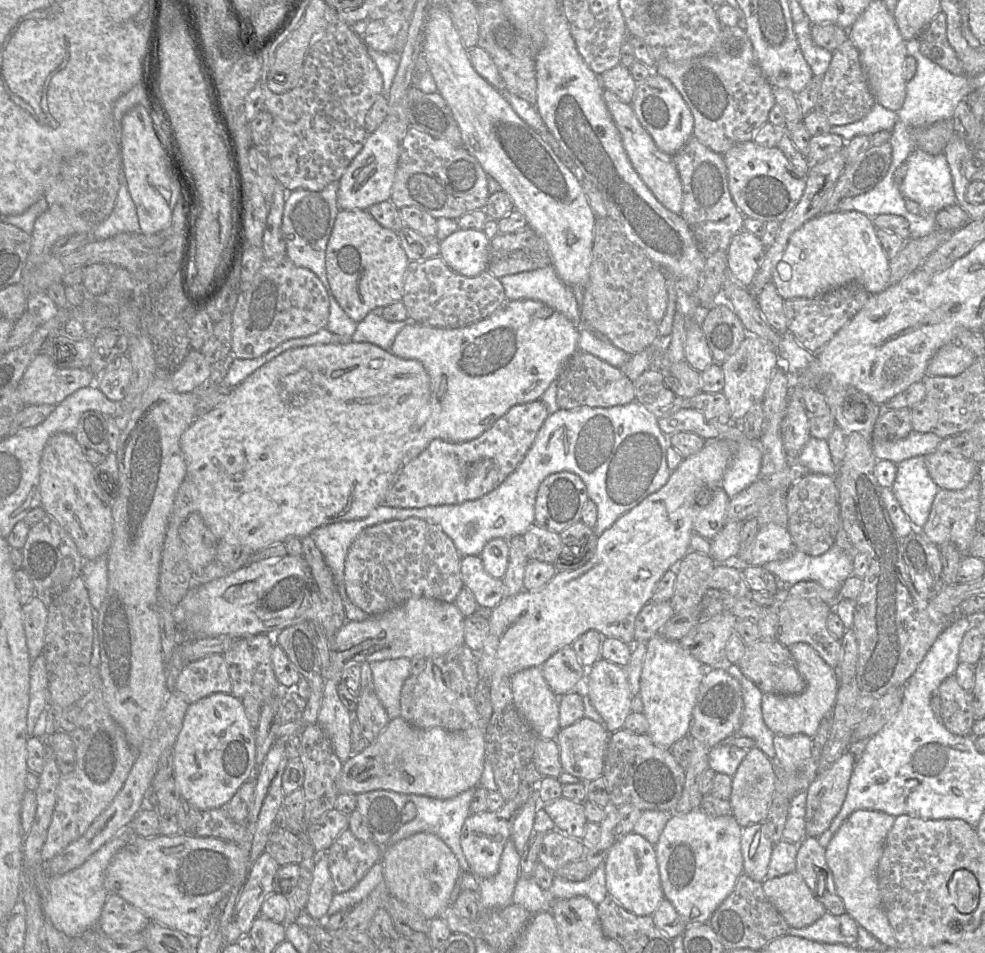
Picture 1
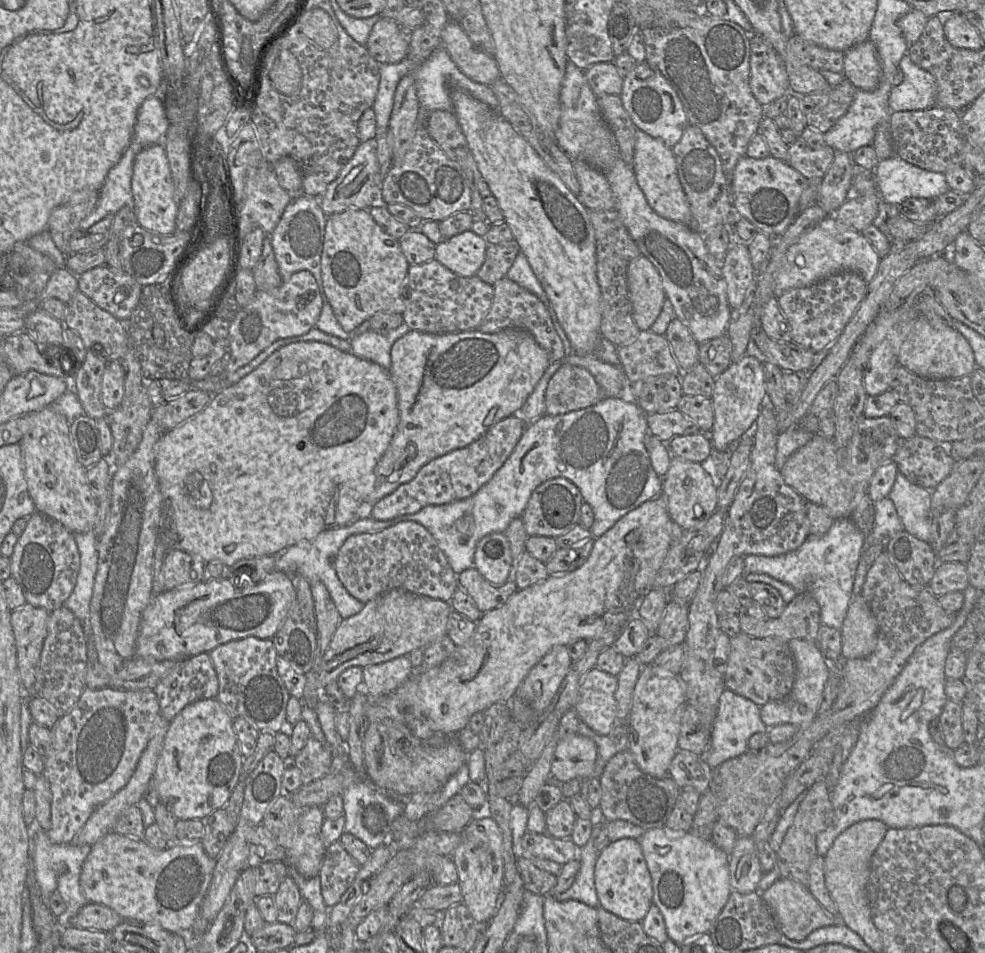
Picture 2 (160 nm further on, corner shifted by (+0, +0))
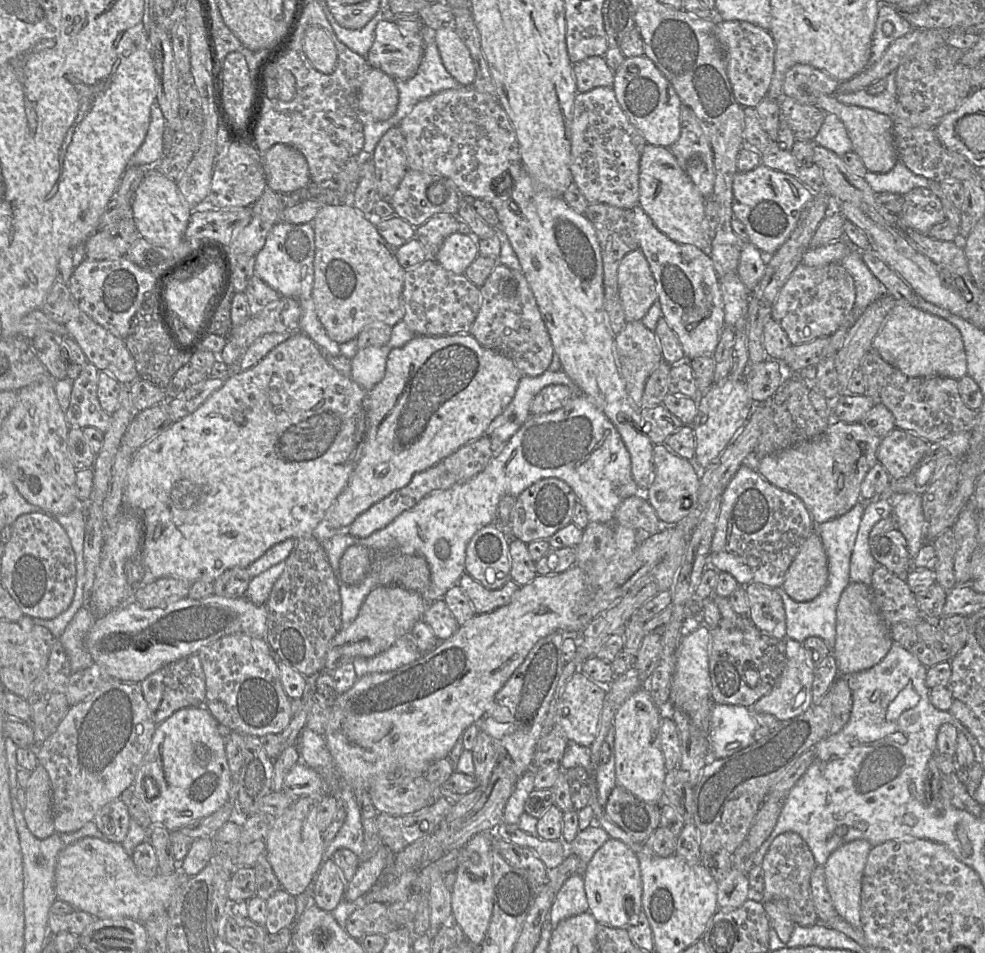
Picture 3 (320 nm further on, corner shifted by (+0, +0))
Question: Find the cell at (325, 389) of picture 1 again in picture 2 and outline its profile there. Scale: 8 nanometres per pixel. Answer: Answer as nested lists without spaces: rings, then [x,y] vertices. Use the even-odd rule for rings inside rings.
[[[300,341],[281,347],[280,349],[272,353],[263,363],[261,363],[252,372],[243,377],[240,381],[220,390],[216,394],[213,394],[210,402],[202,411],[191,416],[190,418],[188,418],[175,428],[171,429],[170,431],[163,432],[163,435],[161,436],[160,440],[156,443],[154,467],[160,486],[160,491],[164,498],[163,528],[165,529],[168,528],[169,550],[180,549],[199,556],[206,563],[210,561],[220,561],[223,564],[227,565],[228,567],[231,567],[234,563],[242,559],[282,553],[288,547],[295,545],[302,540],[312,539],[324,530],[342,527],[352,523],[356,518],[360,517],[361,513],[364,512],[364,508],[369,508],[364,507],[364,500],[365,496],[372,491],[375,482],[374,469],[377,463],[379,462],[380,458],[386,451],[387,447],[389,446],[391,439],[399,424],[399,419],[400,414],[398,407],[398,395],[396,386],[390,375],[390,370],[387,371],[374,362],[360,359],[350,352],[343,352],[333,346],[317,341]]]

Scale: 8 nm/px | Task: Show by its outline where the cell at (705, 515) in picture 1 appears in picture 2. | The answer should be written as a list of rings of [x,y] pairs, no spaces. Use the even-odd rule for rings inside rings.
[[[672,455],[670,466],[662,477],[662,491],[667,498],[670,518],[684,530],[702,528],[717,510],[717,481],[698,462]]]

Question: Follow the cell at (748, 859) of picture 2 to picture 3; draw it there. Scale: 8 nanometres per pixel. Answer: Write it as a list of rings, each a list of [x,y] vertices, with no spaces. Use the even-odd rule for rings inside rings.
[[[732,868],[725,878],[718,882],[718,910],[731,911],[740,907],[748,899],[749,888],[748,874]]]

